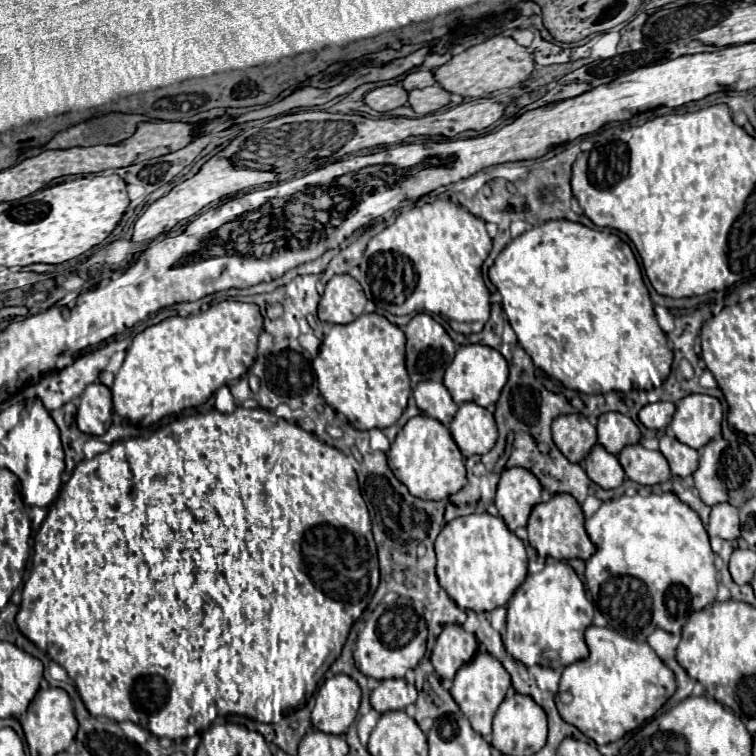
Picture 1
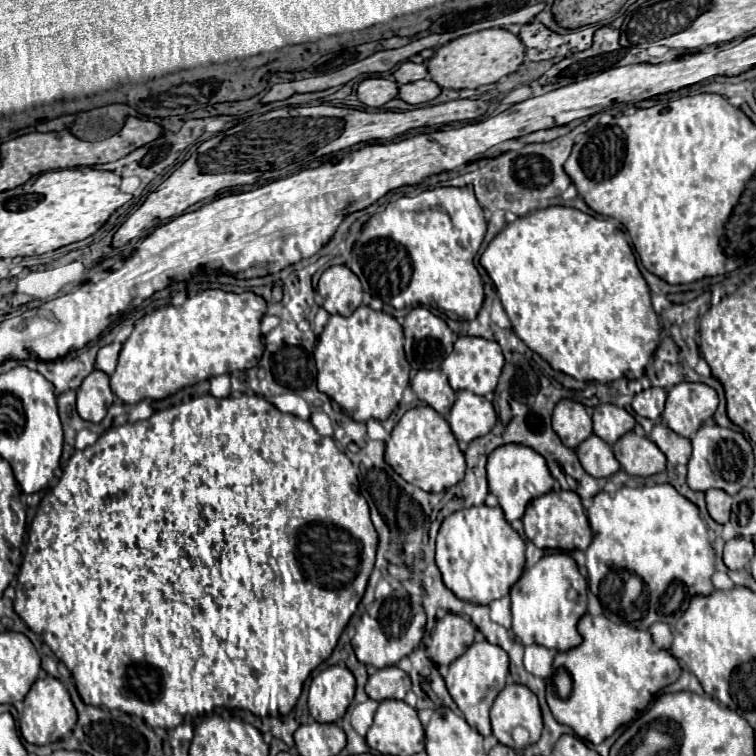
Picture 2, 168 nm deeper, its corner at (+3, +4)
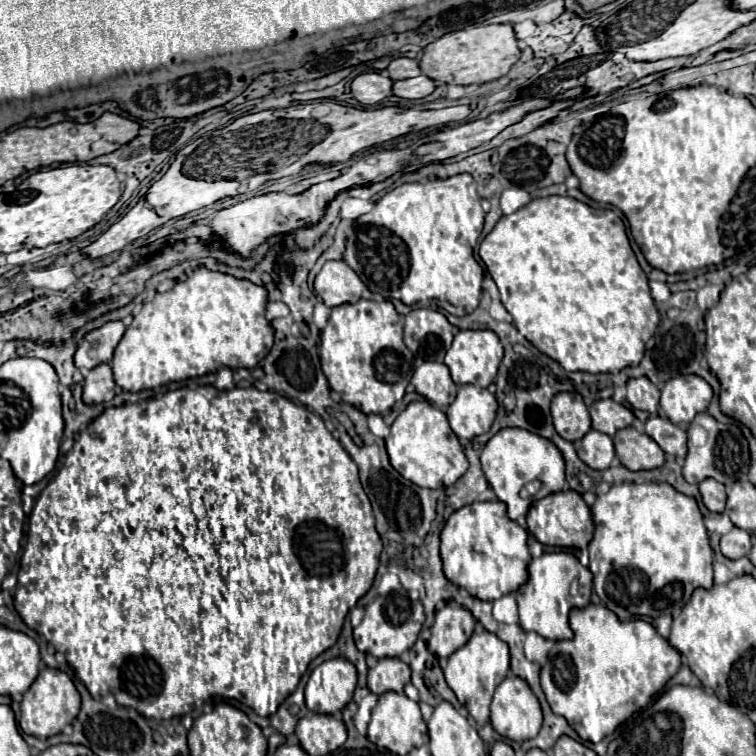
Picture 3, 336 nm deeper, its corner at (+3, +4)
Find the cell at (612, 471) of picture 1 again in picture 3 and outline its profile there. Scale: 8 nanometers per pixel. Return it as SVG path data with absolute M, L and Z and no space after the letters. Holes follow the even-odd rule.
M591 429L583 439L579 439L577 443L577 455L579 459L589 465L591 469L607 469L615 457L615 449L613 449L613 441L609 435Z

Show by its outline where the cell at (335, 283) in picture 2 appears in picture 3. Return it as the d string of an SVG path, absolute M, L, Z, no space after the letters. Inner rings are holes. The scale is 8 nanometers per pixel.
M327 261L315 277L315 291L327 307L355 303L361 299L365 283L345 261Z

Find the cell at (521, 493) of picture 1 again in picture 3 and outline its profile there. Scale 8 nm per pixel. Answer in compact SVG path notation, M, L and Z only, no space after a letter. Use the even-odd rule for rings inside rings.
M499 429L481 451L481 467L495 495L507 505L511 519L525 515L531 501L557 493L565 485L565 459L557 445L545 437L529 433L527 429Z

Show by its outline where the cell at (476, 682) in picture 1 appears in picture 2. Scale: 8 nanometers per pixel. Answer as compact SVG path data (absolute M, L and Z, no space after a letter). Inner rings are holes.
M487 641L473 643L461 657L457 657L457 661L453 661L449 665L449 673L445 677L447 689L449 689L451 697L453 697L453 701L457 703L457 707L461 709L463 717L483 737L491 735L489 709L491 709L495 697L499 695L499 691L505 687L507 673L509 673L509 657L507 657L507 653L501 647L491 645Z

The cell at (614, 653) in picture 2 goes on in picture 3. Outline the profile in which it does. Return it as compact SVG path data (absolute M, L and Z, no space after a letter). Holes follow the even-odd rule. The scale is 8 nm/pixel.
M591 603L583 609L573 607L569 613L569 621L571 621L571 629L573 629L573 639L555 641L547 663L541 667L541 687L545 691L547 703L553 709L553 713L565 717L583 741L599 743L603 737L611 735L623 721L627 721L636 712L647 707L653 695L664 690L667 681L681 667L681 653L677 653L677 649L673 649L667 643L667 639L663 639L651 623L647 623L643 619L619 621L619 617L603 605ZM559 657L567 657L571 661L571 665L573 665L571 679L563 677L563 681L559 681L561 673L563 673L559 669L559 665L561 665Z

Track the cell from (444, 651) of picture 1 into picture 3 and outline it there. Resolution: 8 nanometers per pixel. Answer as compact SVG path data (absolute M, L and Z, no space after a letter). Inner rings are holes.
M443 607L435 615L431 637L427 641L429 651L439 657L449 657L453 651L463 647L473 635L475 617L465 607Z

